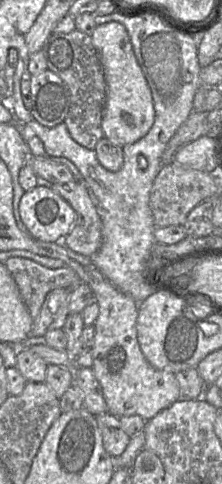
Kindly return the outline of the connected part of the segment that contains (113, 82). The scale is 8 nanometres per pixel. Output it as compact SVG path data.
M111 21L96 25L91 40L106 81L106 102L101 123L103 135L119 146L135 143L153 126L155 109L151 90L133 52L128 32L121 23Z

